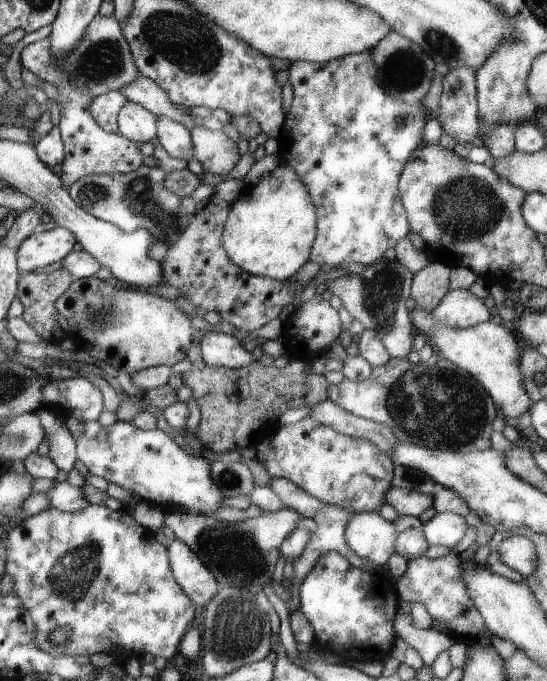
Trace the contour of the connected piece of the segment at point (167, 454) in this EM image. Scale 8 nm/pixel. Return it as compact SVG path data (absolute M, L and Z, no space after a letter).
M117 420L108 428L102 427L96 437L82 436L77 441L76 456L92 474L126 488L142 501L157 505L160 508L167 510L187 509L192 513L212 516L217 510L220 510L220 507L224 507L222 500L225 496L221 488L216 486L212 480L210 461L204 457L196 458L196 456L188 454L176 441L172 441L170 437L157 428L145 431L135 427L131 422Z

